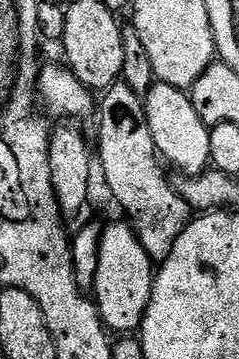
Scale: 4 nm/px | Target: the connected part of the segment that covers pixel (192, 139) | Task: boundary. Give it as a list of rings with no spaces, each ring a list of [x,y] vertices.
[[[155,81],[148,93],[143,95],[143,99],[146,120],[150,124],[150,136],[154,136],[156,151],[161,159],[169,167],[177,166],[184,176],[195,176],[209,169],[212,160],[210,127],[204,123],[202,116],[198,116],[198,112],[194,112],[191,97],[170,84]]]

